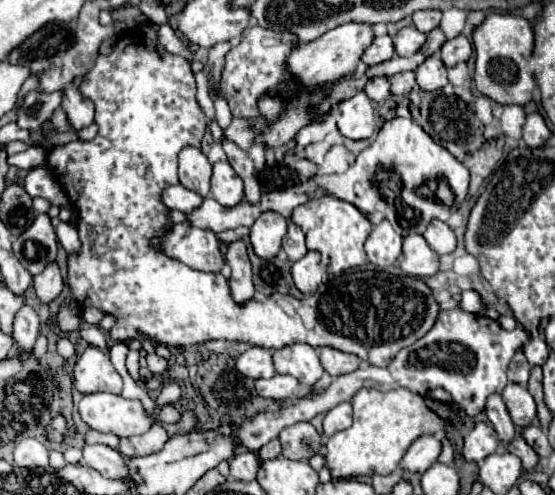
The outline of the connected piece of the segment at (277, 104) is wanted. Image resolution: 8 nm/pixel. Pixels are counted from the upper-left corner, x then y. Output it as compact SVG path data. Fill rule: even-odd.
M266 95L262 97L262 101L258 101L258 107L268 121L276 121L282 115L282 101L278 101L278 97Z

